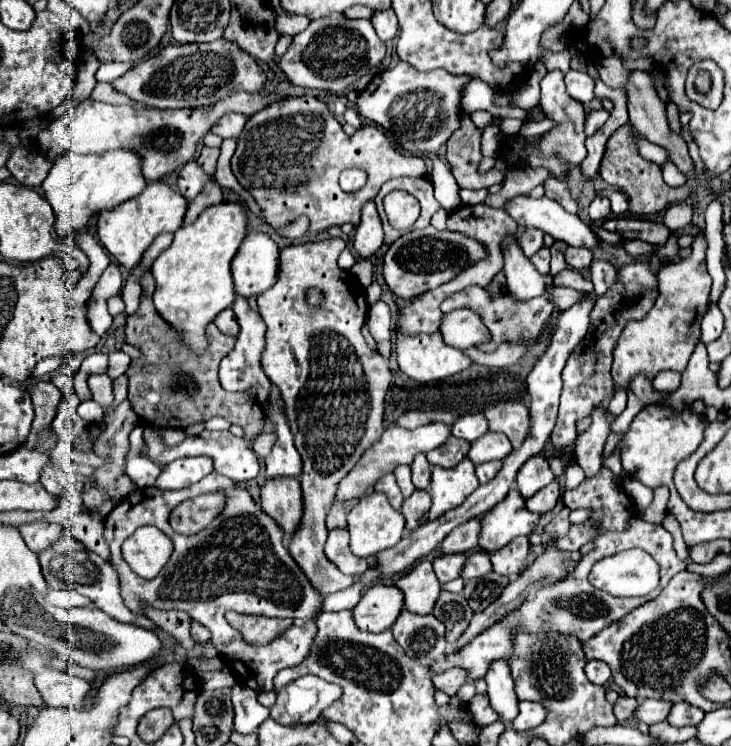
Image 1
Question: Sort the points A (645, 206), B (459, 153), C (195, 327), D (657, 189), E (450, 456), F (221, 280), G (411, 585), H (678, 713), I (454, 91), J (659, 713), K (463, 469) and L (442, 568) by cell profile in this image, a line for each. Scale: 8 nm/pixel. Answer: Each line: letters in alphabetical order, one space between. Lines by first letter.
A D
B
C F
E
G
H
I
J
K
L

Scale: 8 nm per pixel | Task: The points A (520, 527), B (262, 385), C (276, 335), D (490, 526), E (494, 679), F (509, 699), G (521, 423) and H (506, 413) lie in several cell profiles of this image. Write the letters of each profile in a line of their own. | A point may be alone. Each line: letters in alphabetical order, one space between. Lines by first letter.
A D
B
C
E F
G H

